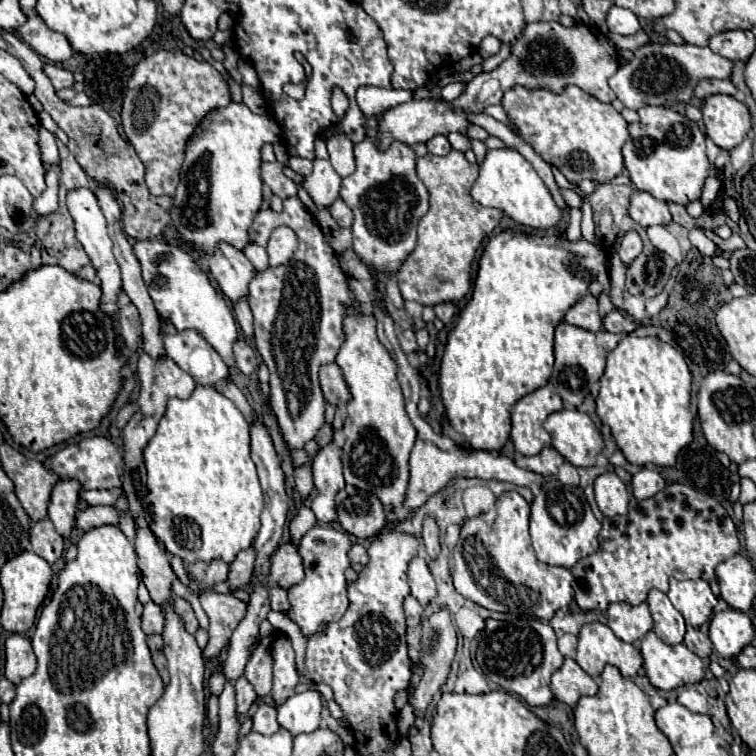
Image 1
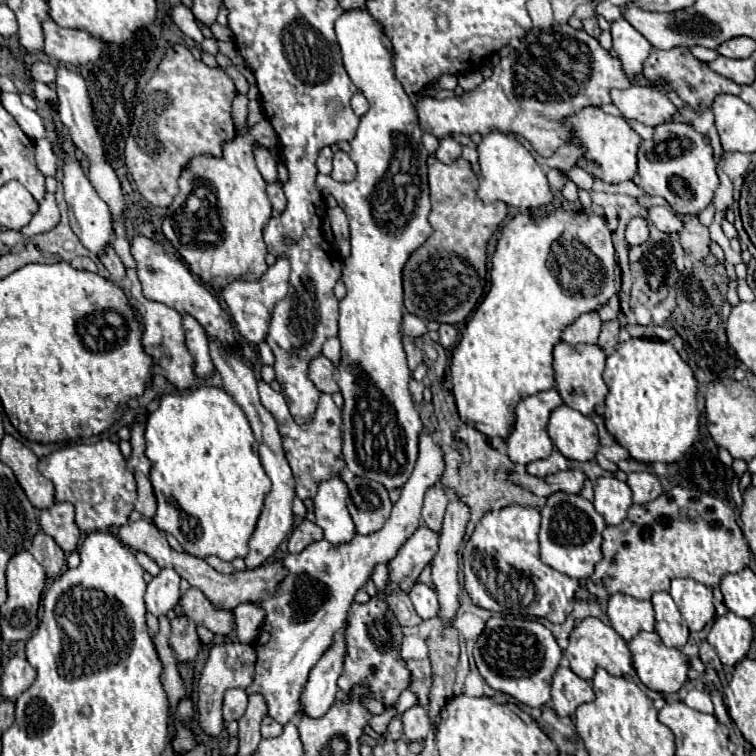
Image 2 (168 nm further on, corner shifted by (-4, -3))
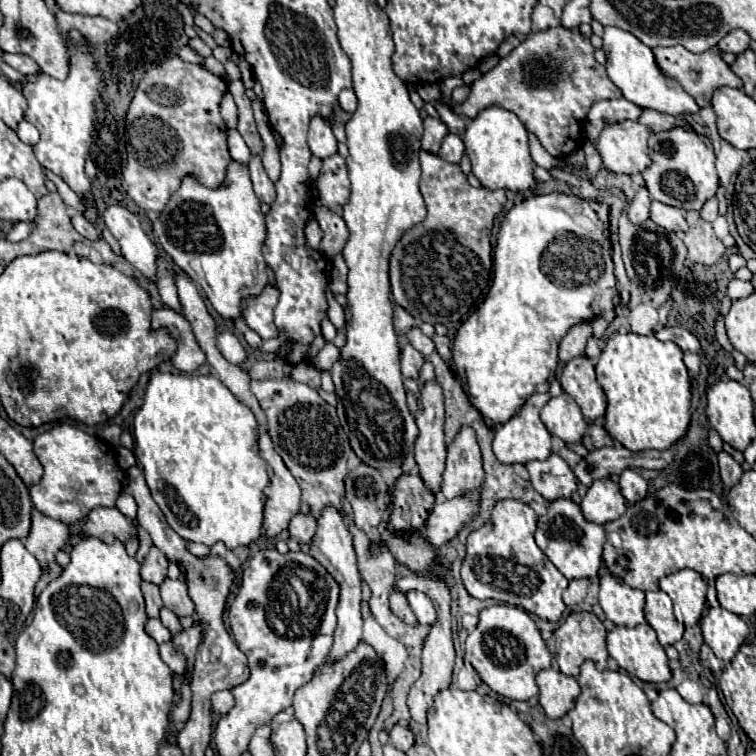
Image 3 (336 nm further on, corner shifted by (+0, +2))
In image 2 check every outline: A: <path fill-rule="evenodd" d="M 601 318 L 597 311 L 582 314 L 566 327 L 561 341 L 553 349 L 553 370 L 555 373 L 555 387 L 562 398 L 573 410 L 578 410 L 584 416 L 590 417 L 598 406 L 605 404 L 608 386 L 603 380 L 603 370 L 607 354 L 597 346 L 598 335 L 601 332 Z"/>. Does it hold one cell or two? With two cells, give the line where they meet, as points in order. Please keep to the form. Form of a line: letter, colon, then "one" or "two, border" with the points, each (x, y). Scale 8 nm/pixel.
A: two, border (561, 341), (565, 341), (569, 345), (592, 343), (596, 345)

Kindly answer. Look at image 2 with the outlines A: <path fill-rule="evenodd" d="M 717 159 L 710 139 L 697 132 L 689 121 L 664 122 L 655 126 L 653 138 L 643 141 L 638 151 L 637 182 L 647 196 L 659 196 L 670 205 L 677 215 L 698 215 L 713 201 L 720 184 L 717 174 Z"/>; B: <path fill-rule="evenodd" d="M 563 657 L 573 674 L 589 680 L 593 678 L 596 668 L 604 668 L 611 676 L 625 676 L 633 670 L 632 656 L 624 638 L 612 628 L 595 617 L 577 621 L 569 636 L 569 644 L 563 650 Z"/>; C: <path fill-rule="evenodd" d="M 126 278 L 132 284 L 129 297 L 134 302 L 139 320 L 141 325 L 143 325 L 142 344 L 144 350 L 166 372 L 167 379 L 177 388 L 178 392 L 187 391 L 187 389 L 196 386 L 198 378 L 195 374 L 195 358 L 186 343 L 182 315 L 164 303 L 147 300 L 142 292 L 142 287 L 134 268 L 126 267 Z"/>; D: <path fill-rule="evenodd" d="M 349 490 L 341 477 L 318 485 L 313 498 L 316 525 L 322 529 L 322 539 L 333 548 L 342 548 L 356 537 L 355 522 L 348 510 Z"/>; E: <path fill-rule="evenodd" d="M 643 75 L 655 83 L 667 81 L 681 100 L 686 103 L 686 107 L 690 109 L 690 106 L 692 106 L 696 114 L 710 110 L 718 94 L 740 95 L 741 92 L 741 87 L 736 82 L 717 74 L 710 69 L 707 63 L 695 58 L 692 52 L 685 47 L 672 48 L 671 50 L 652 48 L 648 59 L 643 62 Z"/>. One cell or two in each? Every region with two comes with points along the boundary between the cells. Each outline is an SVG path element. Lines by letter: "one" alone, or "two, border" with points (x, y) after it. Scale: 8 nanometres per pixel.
A: one
B: one
C: one
D: one
E: one

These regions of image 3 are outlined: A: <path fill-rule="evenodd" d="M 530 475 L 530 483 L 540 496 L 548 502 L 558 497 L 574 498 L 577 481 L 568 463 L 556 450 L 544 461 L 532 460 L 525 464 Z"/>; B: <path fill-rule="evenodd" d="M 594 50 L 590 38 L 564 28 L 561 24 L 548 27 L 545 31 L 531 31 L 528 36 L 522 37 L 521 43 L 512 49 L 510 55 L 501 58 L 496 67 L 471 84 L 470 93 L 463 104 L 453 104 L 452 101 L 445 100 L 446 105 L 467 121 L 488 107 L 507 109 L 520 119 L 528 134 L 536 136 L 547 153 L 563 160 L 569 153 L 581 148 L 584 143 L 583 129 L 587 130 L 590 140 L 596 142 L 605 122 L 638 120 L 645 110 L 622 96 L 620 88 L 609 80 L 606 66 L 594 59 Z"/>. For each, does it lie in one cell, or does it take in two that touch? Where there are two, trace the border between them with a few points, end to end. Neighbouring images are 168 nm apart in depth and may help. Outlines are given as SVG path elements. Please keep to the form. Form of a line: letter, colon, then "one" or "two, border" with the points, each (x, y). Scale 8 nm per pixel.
A: one
B: two, border (622, 96), (598, 100), (588, 110), (583, 124), (584, 128)

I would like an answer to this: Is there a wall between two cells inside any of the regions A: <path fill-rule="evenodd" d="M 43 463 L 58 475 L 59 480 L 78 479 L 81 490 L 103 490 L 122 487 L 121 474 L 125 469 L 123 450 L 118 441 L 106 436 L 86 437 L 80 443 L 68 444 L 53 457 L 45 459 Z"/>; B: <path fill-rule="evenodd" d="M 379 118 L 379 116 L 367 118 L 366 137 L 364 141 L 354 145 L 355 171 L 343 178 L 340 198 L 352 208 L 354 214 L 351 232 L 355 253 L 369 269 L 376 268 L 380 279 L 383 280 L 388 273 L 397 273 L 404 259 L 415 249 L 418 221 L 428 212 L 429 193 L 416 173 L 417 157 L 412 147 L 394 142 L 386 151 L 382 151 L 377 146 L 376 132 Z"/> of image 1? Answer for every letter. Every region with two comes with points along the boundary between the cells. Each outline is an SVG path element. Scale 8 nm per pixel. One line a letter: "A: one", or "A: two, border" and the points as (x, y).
A: one
B: one

